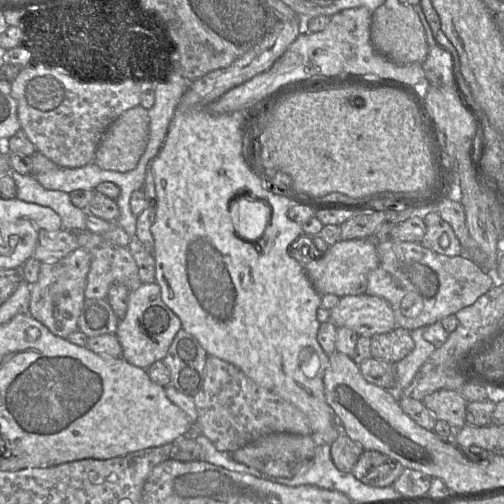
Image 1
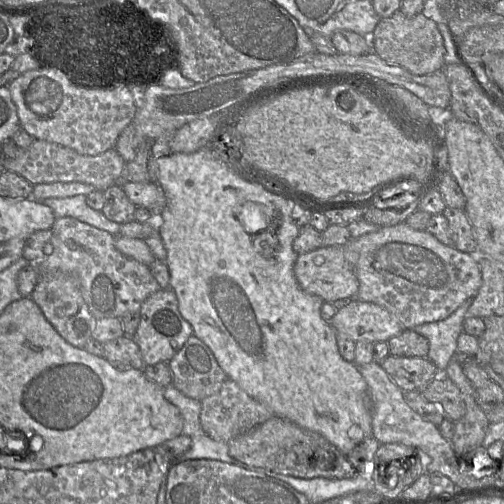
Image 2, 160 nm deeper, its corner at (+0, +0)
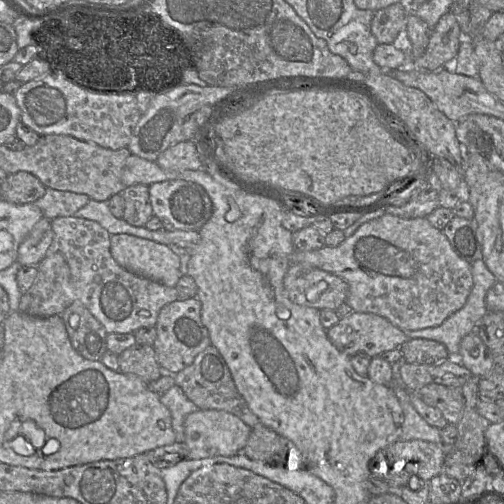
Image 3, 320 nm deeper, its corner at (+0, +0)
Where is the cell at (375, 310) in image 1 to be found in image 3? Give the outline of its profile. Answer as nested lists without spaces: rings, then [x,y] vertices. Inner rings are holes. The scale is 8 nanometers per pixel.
[[[352,312],[340,319],[327,330],[327,336],[330,342],[342,353],[348,356],[364,353],[370,358],[399,348],[408,340],[403,330],[392,325],[387,319],[373,313],[358,312]]]

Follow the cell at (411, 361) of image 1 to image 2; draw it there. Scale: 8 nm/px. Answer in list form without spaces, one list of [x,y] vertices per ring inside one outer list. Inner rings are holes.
[[[470,298],[464,302],[444,320],[424,323],[411,329],[428,340],[427,359],[437,367],[440,373],[444,373],[451,359],[456,356],[457,340],[463,332],[465,314],[473,299]]]

